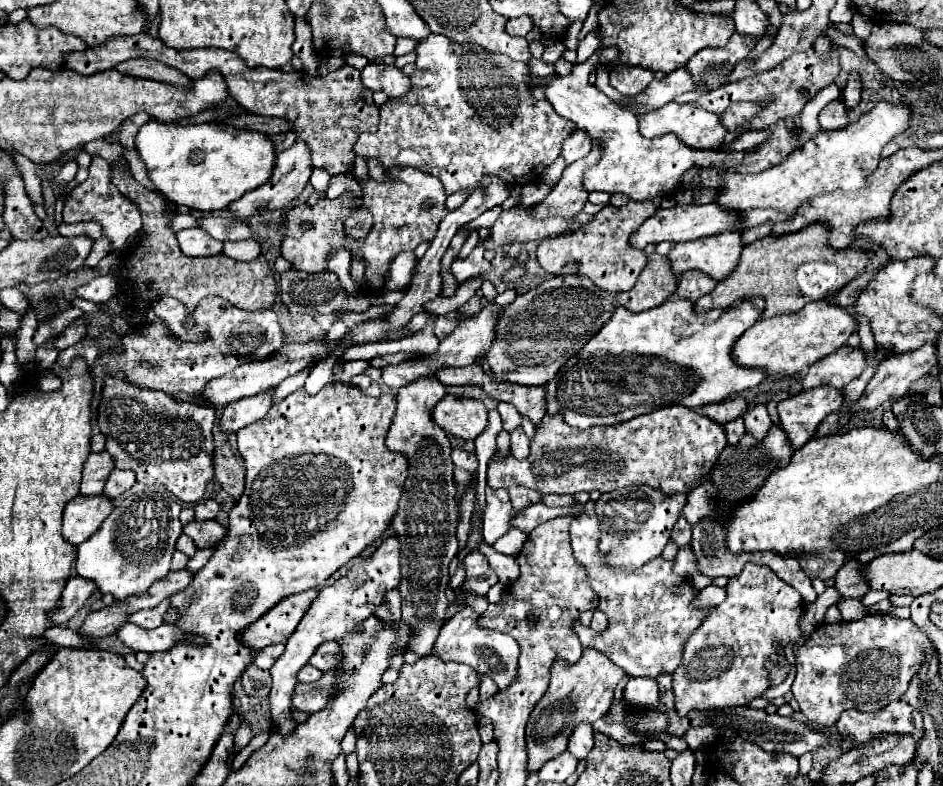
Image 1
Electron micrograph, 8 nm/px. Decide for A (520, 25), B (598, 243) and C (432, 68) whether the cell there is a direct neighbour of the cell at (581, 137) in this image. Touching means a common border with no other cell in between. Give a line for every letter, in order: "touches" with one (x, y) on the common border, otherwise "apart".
A: apart
B: apart
C: touches (564, 139)

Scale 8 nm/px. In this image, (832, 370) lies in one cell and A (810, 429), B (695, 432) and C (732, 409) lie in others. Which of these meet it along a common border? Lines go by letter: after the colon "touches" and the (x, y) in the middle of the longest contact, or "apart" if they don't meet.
A: touches (823, 386)
B: apart
C: apart

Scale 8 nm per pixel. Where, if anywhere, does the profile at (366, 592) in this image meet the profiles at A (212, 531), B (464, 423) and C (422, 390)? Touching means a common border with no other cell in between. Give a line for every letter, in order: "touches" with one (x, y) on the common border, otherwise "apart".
A: apart
B: apart
C: touches (402, 559)

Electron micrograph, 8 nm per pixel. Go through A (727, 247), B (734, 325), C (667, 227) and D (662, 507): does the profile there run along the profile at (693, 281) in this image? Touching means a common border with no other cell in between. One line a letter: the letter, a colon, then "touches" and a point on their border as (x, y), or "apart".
A: touches (699, 271)
B: touches (685, 298)
C: apart
D: apart

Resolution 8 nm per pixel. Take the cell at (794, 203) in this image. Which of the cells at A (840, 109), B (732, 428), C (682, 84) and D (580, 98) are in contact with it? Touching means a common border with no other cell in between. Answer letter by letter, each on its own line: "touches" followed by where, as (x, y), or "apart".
A: touches (834, 129)
B: apart
C: apart
D: touches (761, 170)

